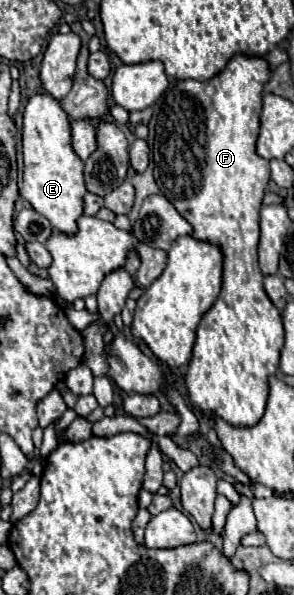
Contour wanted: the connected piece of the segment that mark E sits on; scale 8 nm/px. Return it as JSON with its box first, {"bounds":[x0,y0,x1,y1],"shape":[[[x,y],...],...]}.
{"bounds":[21,93,103,233],"shape":[[[35,93],[29,97],[23,111],[23,191],[21,197],[27,199],[37,213],[49,219],[51,227],[63,233],[77,231],[77,217],[81,213],[95,215],[103,207],[103,197],[91,195],[83,183],[83,161],[75,155],[71,147],[71,123],[61,103],[49,93]]]}

